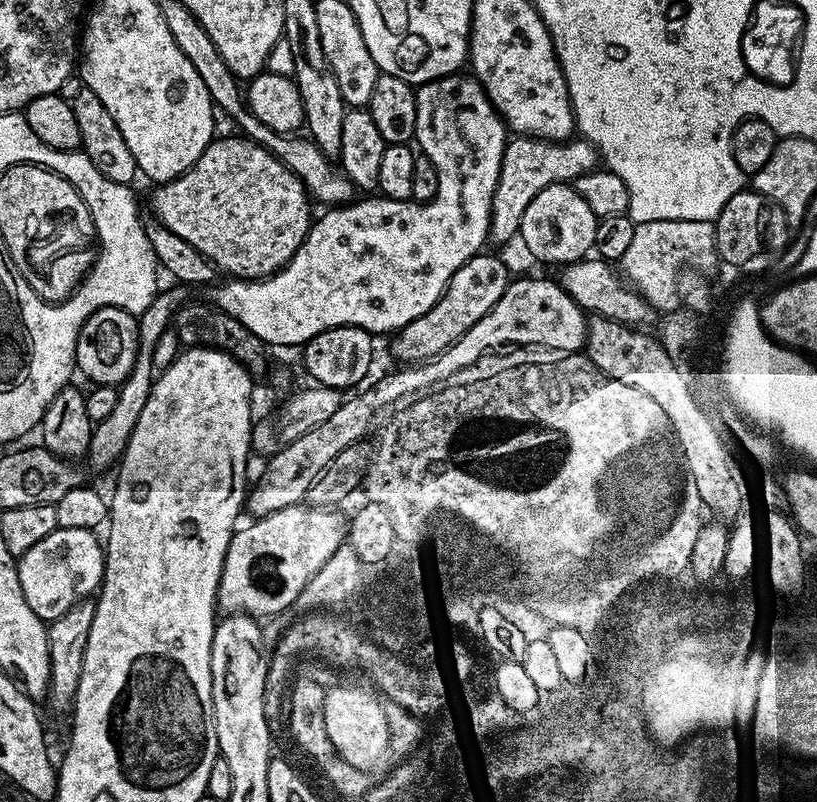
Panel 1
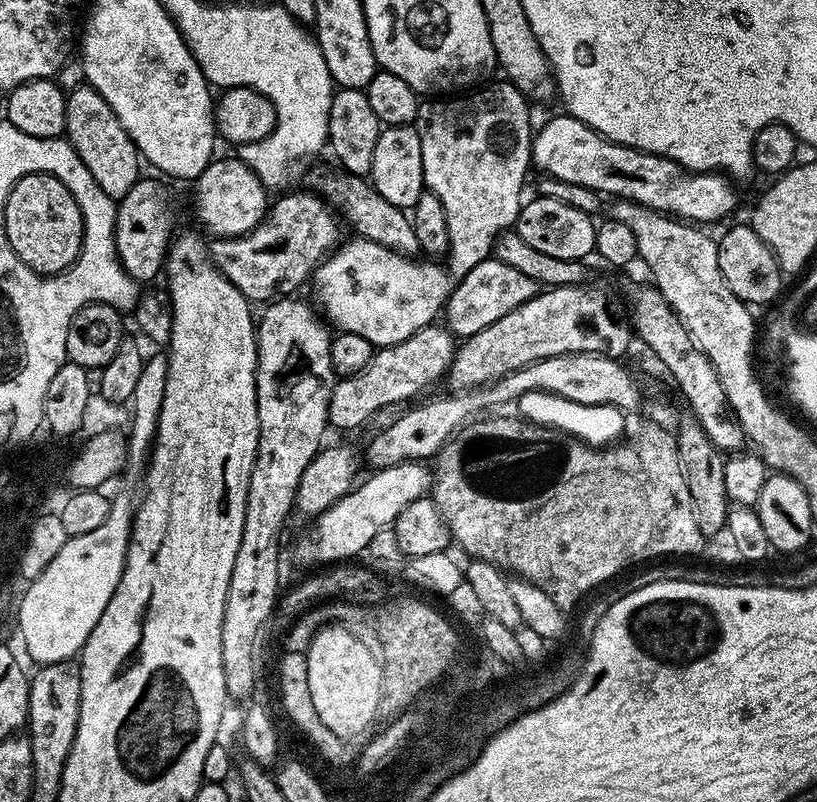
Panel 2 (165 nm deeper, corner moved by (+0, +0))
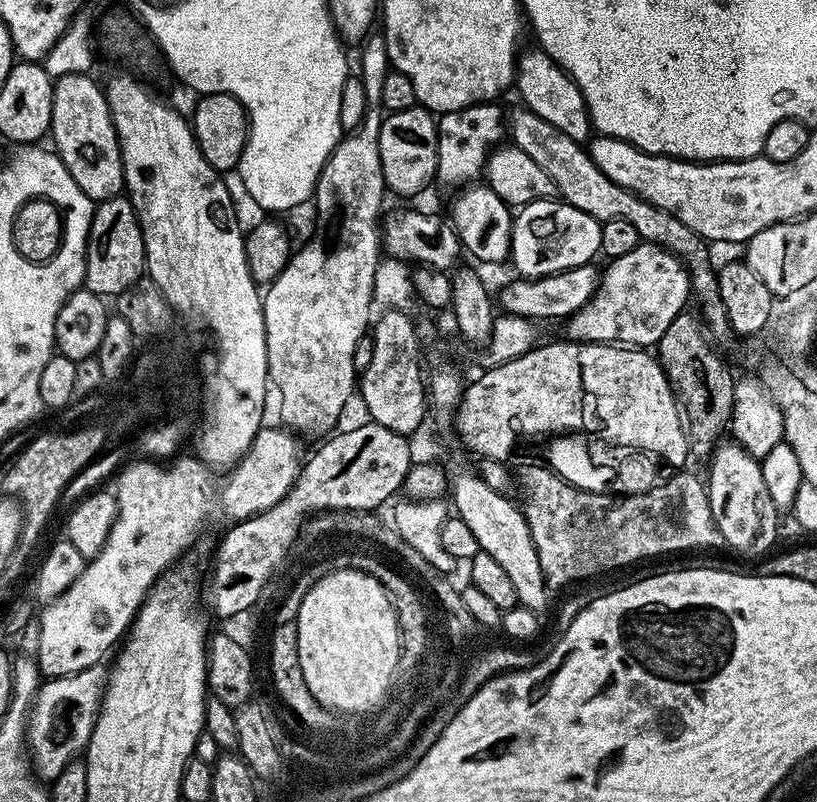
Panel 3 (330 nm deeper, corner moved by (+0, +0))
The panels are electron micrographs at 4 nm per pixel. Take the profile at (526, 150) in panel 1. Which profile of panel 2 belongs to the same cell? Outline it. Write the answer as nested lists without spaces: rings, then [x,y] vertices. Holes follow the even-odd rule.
[[[567,114],[552,116],[541,128],[539,125],[535,129],[532,164],[540,167],[543,175],[553,180],[586,186],[605,197],[633,200],[643,208],[653,208],[655,212],[700,226],[708,226],[704,224],[712,224],[730,215],[736,208],[736,192],[732,189],[733,181],[727,175],[693,172],[664,156],[615,144],[590,125]]]

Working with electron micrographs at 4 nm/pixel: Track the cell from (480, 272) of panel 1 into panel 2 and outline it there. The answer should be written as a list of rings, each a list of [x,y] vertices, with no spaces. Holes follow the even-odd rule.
[[[495,258],[483,260],[478,262],[478,266],[474,266],[474,270],[455,281],[446,305],[446,327],[453,337],[473,336],[478,334],[478,330],[486,330],[490,322],[498,322],[502,314],[510,314],[510,310],[522,306],[522,302],[530,302],[537,291],[534,278],[526,278],[526,274],[514,270],[514,266],[506,266],[506,262]]]

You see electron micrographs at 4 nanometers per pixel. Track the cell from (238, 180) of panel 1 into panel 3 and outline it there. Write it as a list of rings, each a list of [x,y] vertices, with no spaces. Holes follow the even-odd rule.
[[[121,194],[99,201],[90,222],[83,287],[96,296],[115,298],[122,290],[141,279],[145,272],[144,229],[140,227],[131,200]]]

